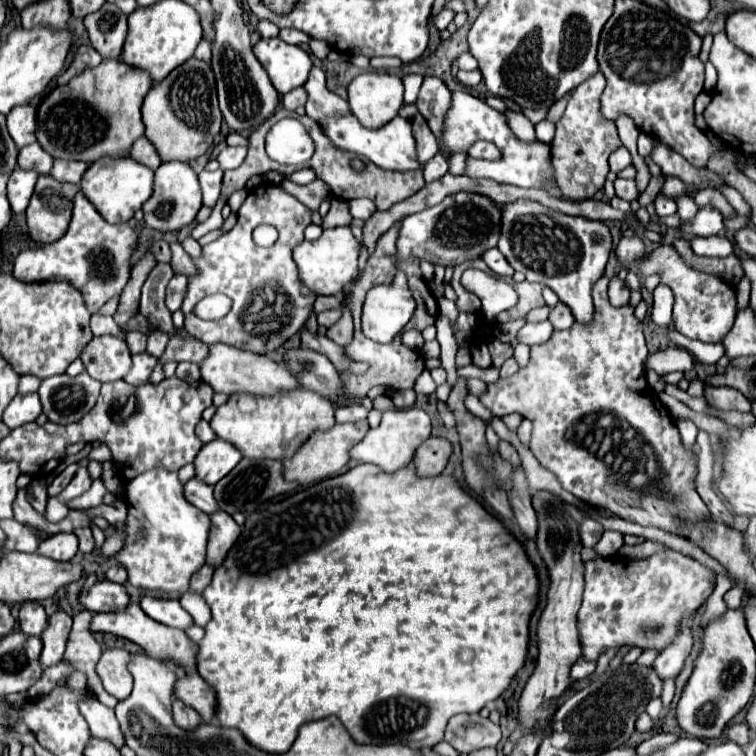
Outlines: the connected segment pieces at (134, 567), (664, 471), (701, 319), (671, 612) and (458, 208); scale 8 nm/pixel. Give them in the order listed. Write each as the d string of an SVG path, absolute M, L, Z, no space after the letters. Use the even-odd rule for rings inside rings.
M160 464L130 480L126 484L126 498L130 508L126 520L126 548L118 552L116 560L128 570L128 582L136 588L170 594L186 592L190 576L206 562L208 516L198 512L192 504L186 504L178 474Z
M602 276L598 284L594 284L592 292L596 306L594 324L588 324L586 328L574 324L566 332L554 332L546 344L532 346L528 366L520 368L510 378L498 378L496 382L488 384L478 398L494 416L518 412L534 422L534 440L530 442L530 450L540 460L540 464L560 480L564 490L572 492L580 500L602 504L604 508L618 512L618 516L624 520L632 520L642 526L656 526L670 532L670 512L678 516L690 516L690 512L702 512L704 516L710 516L708 508L694 490L696 456L682 446L678 428L672 422L668 408L646 382L642 360L648 356L648 350L642 322L634 318L634 310L630 306L610 306L606 290L608 278ZM648 452L654 456L658 466L658 472L652 478L652 486L630 488L630 476L634 476L640 466L644 466L644 470L648 468Z
M660 244L636 264L642 276L658 274L660 284L668 286L674 292L674 328L680 334L692 340L700 340L700 342L720 342L722 336L730 332L736 312L738 312L736 310L736 288L730 286L730 282L726 282L718 274L692 268L688 262L684 262L684 258L670 244Z
M664 548L648 558L630 560L630 558L594 558L584 562L584 598L582 606L578 610L578 628L580 628L580 644L584 652L584 660L598 662L602 654L606 654L610 648L640 648L640 650L666 650L674 638L680 634L682 618L686 614L696 612L700 606L708 602L712 596L716 584L714 584L716 572L702 566L700 562L674 552L670 548Z
M458 192L446 196L440 204L430 206L402 220L400 236L396 242L396 258L430 260L444 268L458 266L468 260L482 258L486 250L496 248L502 228L502 206L488 196L474 192Z

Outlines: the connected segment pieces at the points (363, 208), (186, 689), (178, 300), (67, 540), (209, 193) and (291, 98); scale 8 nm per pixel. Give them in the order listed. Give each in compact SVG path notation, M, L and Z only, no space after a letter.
M364 198L350 200L348 202L348 210L350 210L352 218L360 218L360 220L366 220L366 218L370 218L376 212L374 204L370 200L364 200Z
M186 674L178 678L174 684L174 696L182 700L186 706L194 708L206 724L212 722L216 696L214 690L210 690L208 684L198 674Z
M174 274L174 278L168 282L168 288L166 288L166 306L170 312L176 312L186 296L186 276L182 274Z
M52 534L48 536L40 546L38 546L38 554L52 558L52 560L72 560L74 554L78 552L78 538L74 534Z
M202 170L198 176L200 176L202 194L204 194L204 204L214 206L220 196L220 188L222 188L222 170L216 170L216 172Z
M296 88L296 90L292 90L292 92L288 92L288 94L282 96L282 106L284 106L286 110L296 110L296 108L302 106L304 102L306 102L306 92L304 92L304 88Z

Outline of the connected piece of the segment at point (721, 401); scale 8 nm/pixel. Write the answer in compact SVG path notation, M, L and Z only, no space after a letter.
M704 386L704 396L708 404L720 408L720 410L740 410L740 412L750 412L750 400L728 386Z

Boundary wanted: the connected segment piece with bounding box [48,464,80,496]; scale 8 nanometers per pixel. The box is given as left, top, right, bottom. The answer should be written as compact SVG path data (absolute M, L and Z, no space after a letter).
M70 464L64 472L60 472L56 478L54 478L54 482L48 486L48 494L50 496L56 496L56 494L60 494L68 484L70 484L70 480L74 478L74 472L80 468L80 464Z

